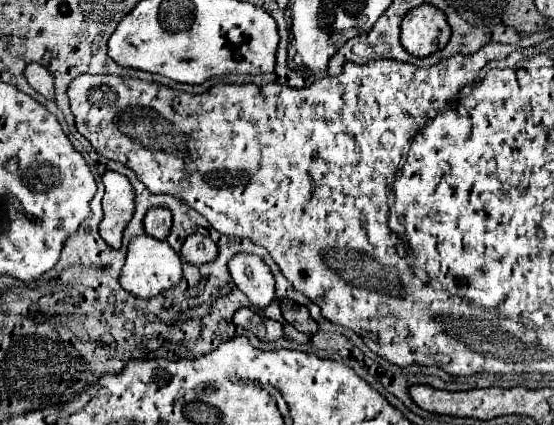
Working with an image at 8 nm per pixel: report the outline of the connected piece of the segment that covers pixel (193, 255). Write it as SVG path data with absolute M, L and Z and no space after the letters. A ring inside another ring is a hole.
M189 235L183 243L181 257L191 265L205 265L215 261L219 255L217 245L205 235Z

